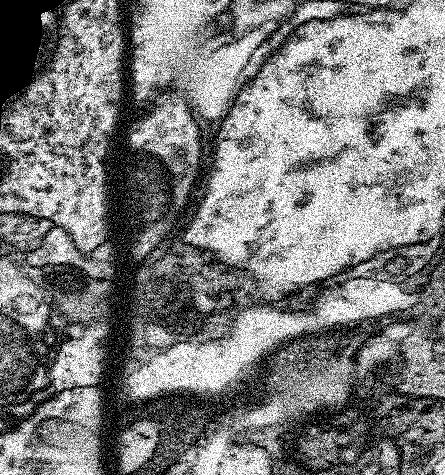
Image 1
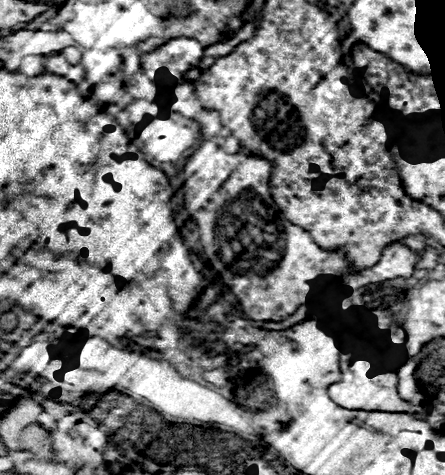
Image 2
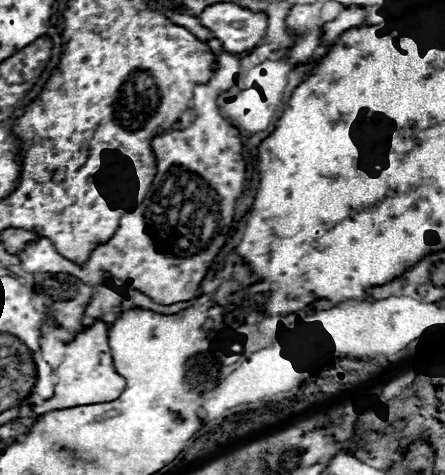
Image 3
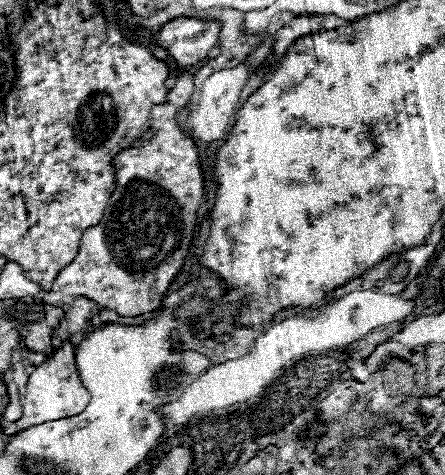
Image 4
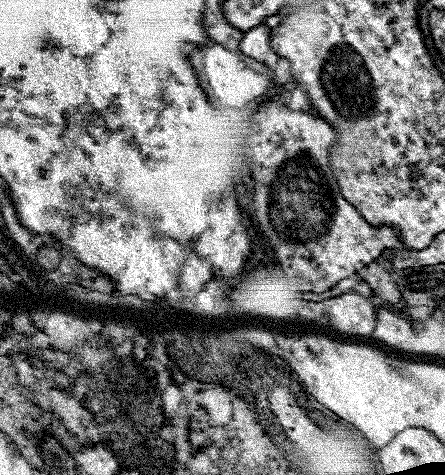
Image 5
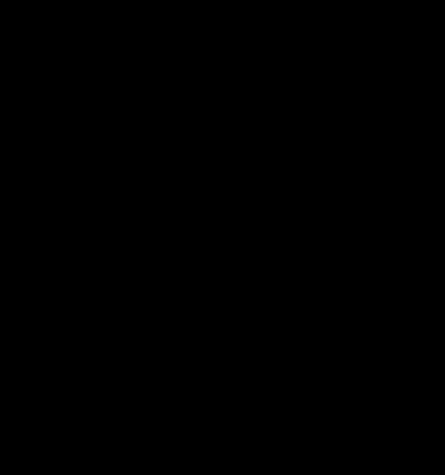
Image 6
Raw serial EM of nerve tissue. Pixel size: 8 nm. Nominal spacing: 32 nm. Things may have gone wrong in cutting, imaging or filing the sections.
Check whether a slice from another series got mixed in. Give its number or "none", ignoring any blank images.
none

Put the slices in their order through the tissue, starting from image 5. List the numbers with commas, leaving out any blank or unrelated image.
5, 2, 3, 4, 1

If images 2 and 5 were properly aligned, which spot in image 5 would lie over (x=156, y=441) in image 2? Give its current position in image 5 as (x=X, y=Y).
(x=187, y=344)

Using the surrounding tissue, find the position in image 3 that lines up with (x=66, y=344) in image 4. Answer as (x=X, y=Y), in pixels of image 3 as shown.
(x=99, y=326)

